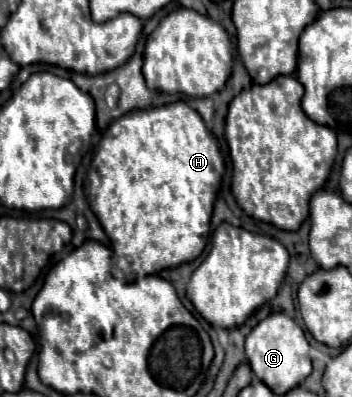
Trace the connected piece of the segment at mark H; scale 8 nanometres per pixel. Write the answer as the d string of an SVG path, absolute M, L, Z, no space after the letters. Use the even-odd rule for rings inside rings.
M177 101L125 113L106 130L91 162L95 169L88 171L85 193L93 213L111 239L115 259L112 267L119 276L124 271L124 274L133 273L138 280L197 259L207 245L211 211L225 171L217 140L207 131L199 113L187 103Z

